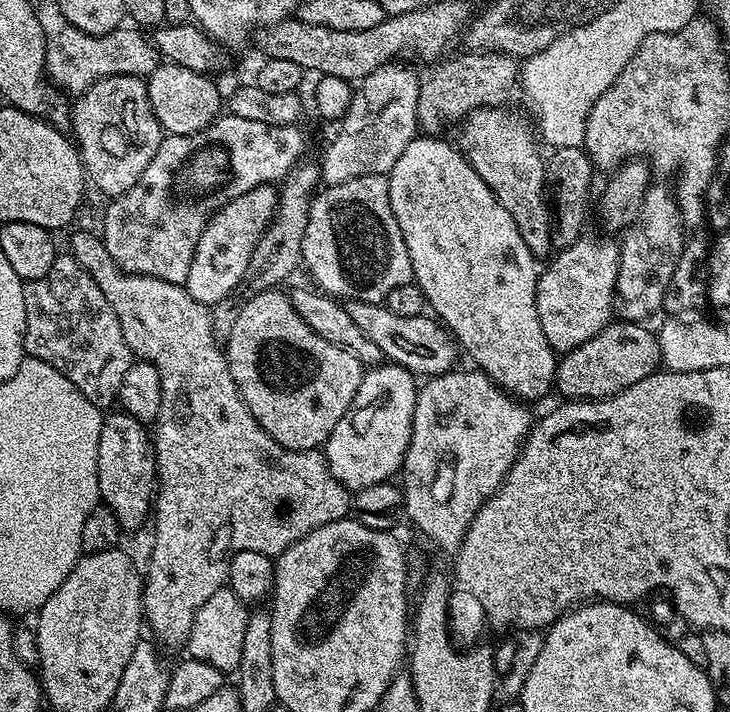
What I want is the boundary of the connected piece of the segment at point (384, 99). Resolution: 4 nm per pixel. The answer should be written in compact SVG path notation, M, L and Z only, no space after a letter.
M399 63L383 64L374 74L370 74L365 80L359 81L352 97L352 105L348 108L348 114L343 121L340 133L332 140L324 160L320 164L320 178L325 185L331 186L350 182L354 178L363 176L382 176L392 171L394 162L410 146L410 142L417 139L418 125L416 123L416 103L422 83L421 77L416 77L408 68L399 68Z

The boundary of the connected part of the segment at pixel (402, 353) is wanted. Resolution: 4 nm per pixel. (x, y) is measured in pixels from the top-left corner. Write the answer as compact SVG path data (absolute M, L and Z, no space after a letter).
M352 298L352 301L344 304L344 309L362 329L362 334L366 334L366 338L370 338L370 342L382 350L385 358L417 377L442 376L455 365L452 363L458 353L457 341L439 319L428 314L418 318L402 318L399 314L390 314L383 303L369 302L363 298Z

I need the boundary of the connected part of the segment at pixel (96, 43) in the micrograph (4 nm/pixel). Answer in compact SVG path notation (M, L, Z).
M121 26L115 28L110 34L102 34L101 36L91 36L85 32L80 32L77 28L65 27L65 32L58 33L56 41L53 39L48 46L46 72L50 77L51 83L65 93L76 92L75 94L82 94L91 84L105 80L107 76L139 76L141 78L151 76L154 69L160 67L162 56L155 43L149 37L147 40L142 33L135 32L135 30L140 30L135 27L132 27L133 29L128 27L132 26Z

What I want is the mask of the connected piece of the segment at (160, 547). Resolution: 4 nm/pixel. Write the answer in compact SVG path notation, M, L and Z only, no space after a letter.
M76 232L72 236L72 248L70 254L83 266L94 278L96 285L102 294L106 294L106 302L114 310L118 318L118 326L122 326L122 338L126 338L128 348L133 357L146 360L158 370L158 378L162 382L162 410L158 414L154 425L154 447L156 449L156 474L158 477L158 491L154 497L154 524L156 520L156 537L152 540L152 557L148 560L148 576L142 580L142 595L144 597L143 615L146 624L152 627L152 632L168 648L176 648L187 645L188 635L194 626L194 618L197 610L219 588L225 587L228 582L228 562L232 555L242 550L254 550L267 556L276 558L286 551L294 542L301 540L303 536L309 536L314 530L318 530L324 524L333 524L335 520L345 519L353 507L354 500L349 489L345 488L336 475L328 469L328 461L325 453L320 450L295 452L292 448L283 448L277 440L256 421L254 414L246 406L242 398L239 386L232 377L232 371L228 365L228 358L221 341L212 329L212 313L205 305L188 293L187 287L179 284L171 284L158 278L149 276L130 276L118 267L108 256L108 251L103 239L99 235L91 236L88 232Z

